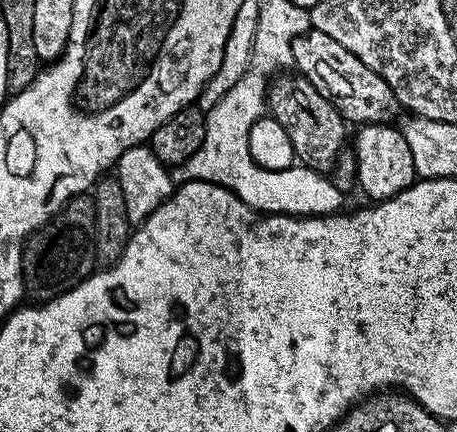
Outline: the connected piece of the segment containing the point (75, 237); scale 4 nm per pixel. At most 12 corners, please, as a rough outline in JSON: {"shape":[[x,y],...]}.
{"shape":[[73,196],[22,249],[22,282],[53,300],[96,268],[96,210]]}

